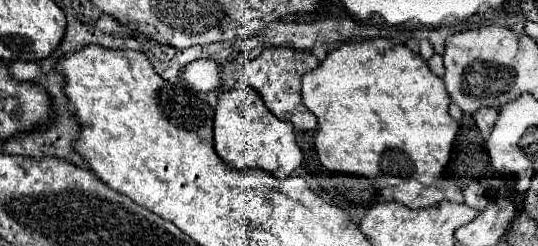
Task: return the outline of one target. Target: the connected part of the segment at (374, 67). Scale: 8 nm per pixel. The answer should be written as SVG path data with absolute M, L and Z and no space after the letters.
M387 38L351 41L329 52L327 58L311 72L303 76L303 104L317 116L319 134L315 148L319 162L331 172L353 174L359 178L379 180L381 188L417 180L425 186L445 176L445 168L451 160L453 142L459 132L459 124L449 114L449 94L443 80L435 76L427 62L411 52L405 44L393 44Z

